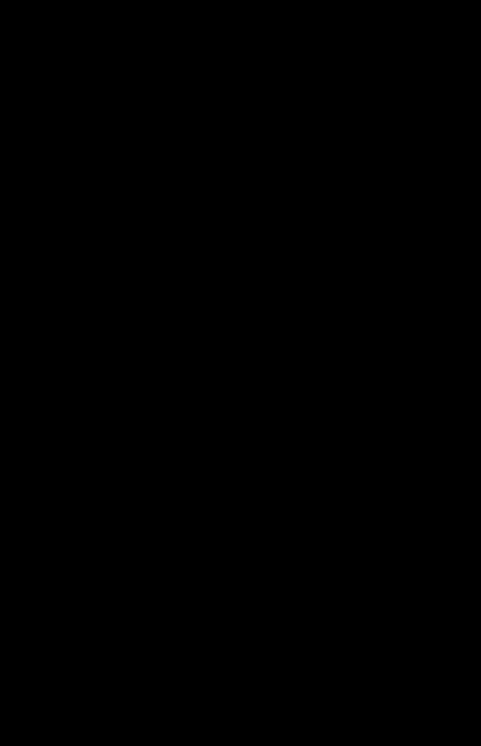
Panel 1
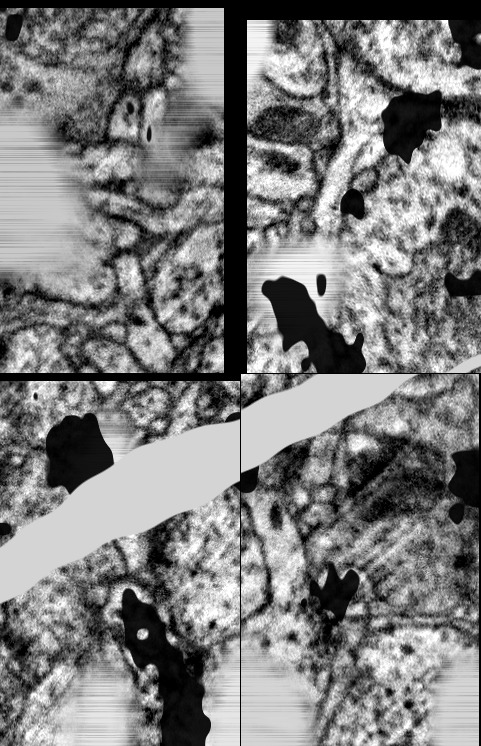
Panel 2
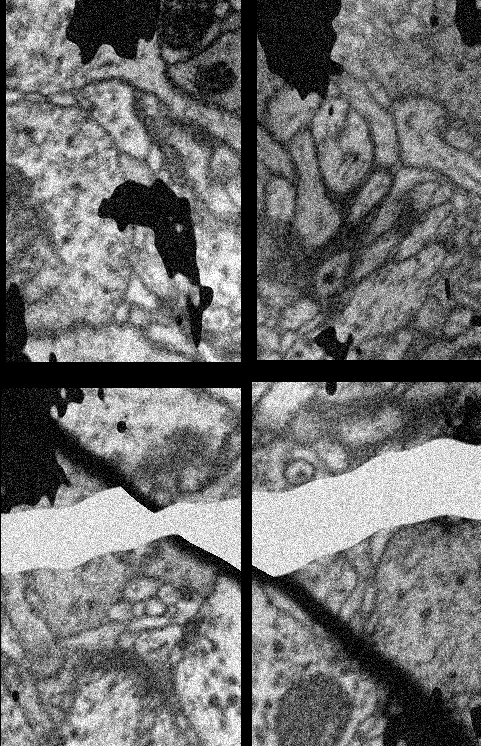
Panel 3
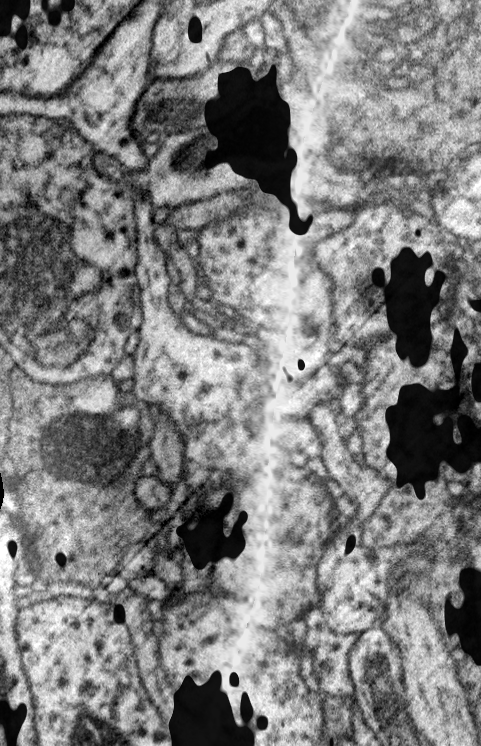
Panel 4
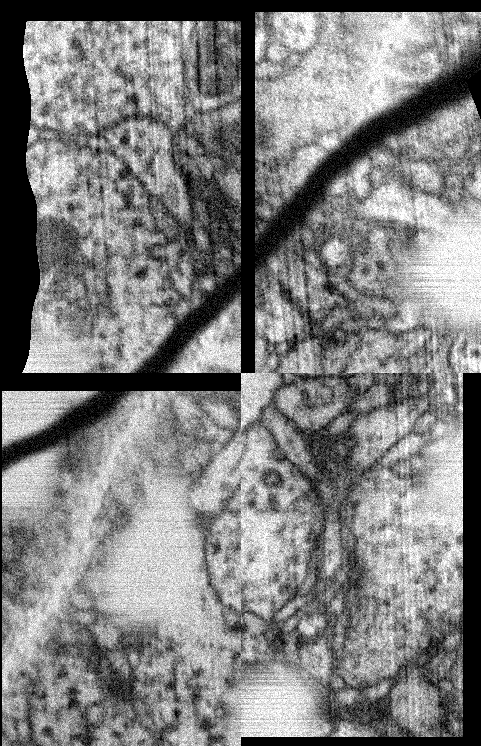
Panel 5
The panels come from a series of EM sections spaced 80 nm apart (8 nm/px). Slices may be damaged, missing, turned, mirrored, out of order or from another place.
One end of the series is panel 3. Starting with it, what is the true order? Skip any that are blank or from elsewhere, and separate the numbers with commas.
3, 5, 2, 4

